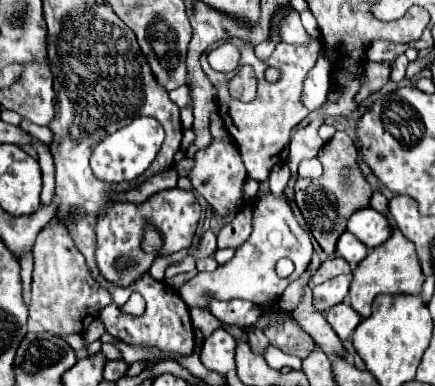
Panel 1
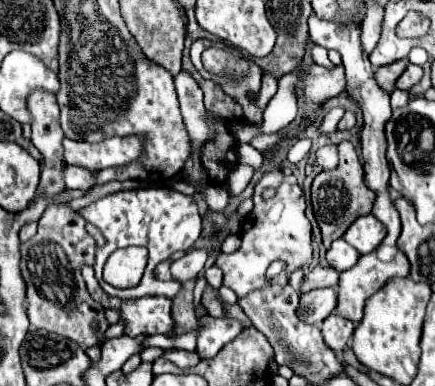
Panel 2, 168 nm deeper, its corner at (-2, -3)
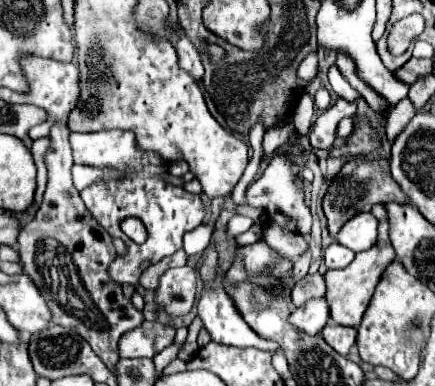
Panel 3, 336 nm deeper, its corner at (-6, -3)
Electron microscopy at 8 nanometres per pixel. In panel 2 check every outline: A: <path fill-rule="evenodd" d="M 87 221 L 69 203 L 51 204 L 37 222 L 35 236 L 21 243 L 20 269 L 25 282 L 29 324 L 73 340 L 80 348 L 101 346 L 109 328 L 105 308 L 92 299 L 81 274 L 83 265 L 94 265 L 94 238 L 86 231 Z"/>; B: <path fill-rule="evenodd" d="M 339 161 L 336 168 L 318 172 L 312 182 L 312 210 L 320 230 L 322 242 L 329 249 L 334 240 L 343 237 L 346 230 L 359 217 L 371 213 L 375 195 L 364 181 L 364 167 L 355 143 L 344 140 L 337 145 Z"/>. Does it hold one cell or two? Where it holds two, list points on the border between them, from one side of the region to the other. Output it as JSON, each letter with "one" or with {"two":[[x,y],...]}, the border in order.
{"A":"one","B":"one"}

